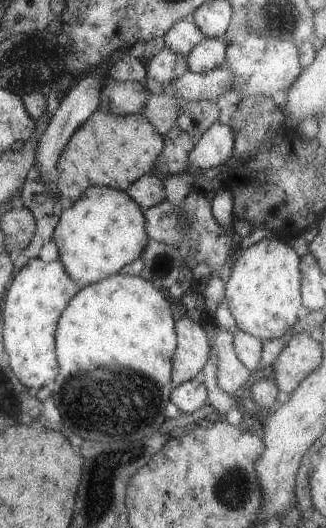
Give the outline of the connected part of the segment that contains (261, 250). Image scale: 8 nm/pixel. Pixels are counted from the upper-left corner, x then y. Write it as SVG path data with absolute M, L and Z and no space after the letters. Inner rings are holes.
M277 237L263 238L262 240L259 240L258 242L252 244L252 246L249 246L244 250L236 250L236 252L237 252L237 258L236 260L234 260L234 263L231 265L228 278L225 280L224 283L223 297L224 300L226 300L226 304L228 306L228 310L230 311L230 314L232 315L232 318L234 318L235 326L237 329L236 332L233 334L233 339L231 340L231 345L234 354L236 355L236 358L249 371L252 371L254 370L258 360L260 360L261 357L261 352L263 349L262 340L269 341L290 332L291 326L296 322L296 319L299 316L297 312L297 310L301 306L300 293L299 293L299 257L296 255L294 249L292 249L292 247L290 247L287 244L286 239L283 238L278 239Z

